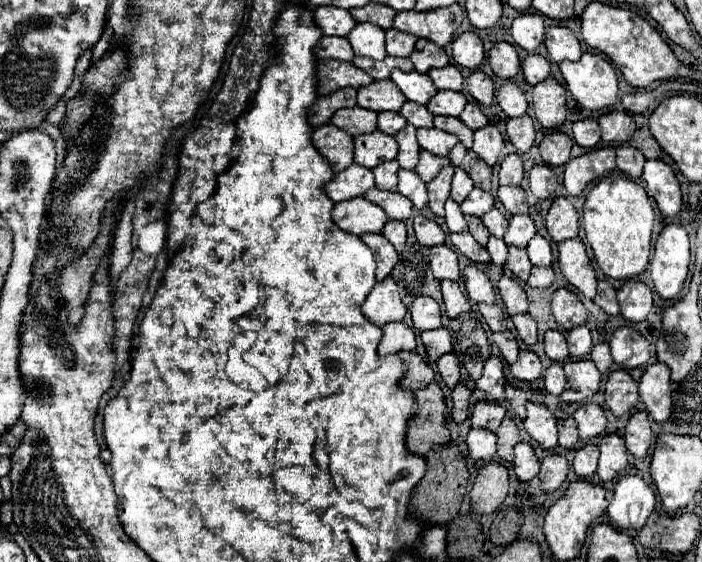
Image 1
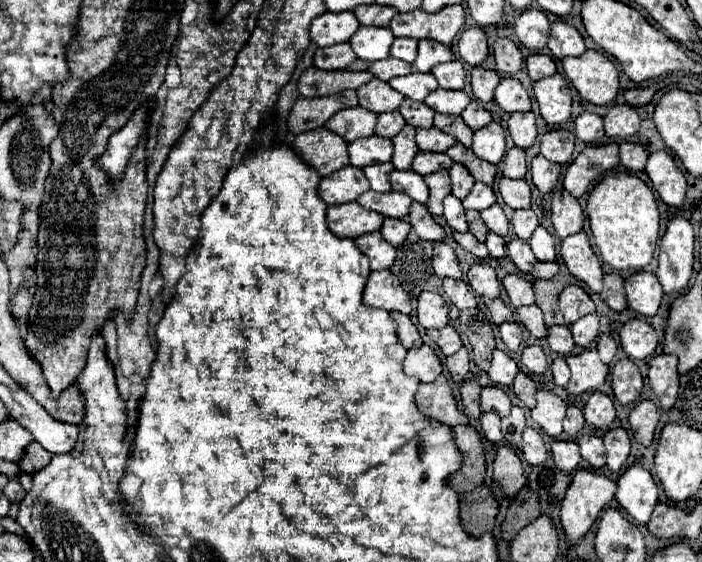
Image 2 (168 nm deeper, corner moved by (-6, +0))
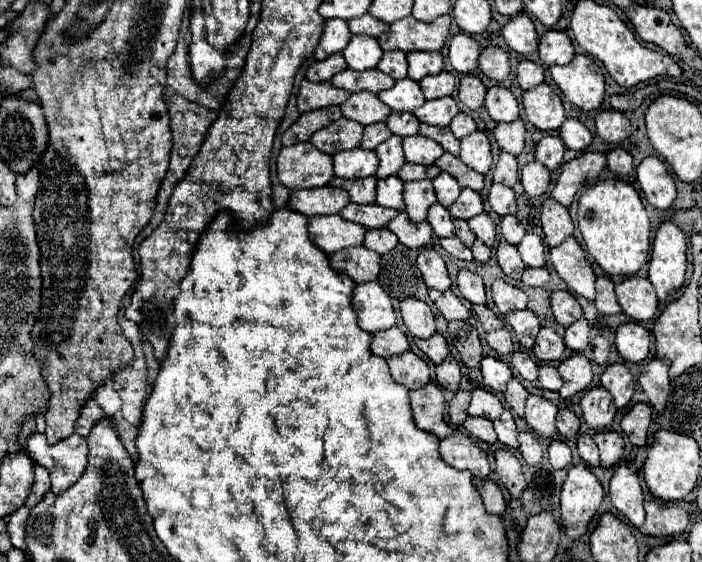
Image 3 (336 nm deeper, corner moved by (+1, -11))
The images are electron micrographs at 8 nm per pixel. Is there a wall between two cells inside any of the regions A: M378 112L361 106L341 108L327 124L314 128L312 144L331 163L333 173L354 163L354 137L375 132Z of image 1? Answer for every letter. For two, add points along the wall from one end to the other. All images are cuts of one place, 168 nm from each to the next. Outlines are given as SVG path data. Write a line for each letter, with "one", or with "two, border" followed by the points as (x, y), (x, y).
A: two, border (330, 122), (347, 131), (353, 137)

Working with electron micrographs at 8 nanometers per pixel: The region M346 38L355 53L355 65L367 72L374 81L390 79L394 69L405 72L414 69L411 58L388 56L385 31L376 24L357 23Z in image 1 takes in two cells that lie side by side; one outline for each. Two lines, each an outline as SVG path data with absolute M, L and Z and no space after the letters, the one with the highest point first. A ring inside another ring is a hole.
M357 23L346 38L349 39L356 57L381 61L388 56L385 31L376 24Z
M386 56L381 61L372 60L367 57L355 57L354 63L357 67L367 72L374 81L390 79L394 69L412 72L414 69L413 61L408 57Z

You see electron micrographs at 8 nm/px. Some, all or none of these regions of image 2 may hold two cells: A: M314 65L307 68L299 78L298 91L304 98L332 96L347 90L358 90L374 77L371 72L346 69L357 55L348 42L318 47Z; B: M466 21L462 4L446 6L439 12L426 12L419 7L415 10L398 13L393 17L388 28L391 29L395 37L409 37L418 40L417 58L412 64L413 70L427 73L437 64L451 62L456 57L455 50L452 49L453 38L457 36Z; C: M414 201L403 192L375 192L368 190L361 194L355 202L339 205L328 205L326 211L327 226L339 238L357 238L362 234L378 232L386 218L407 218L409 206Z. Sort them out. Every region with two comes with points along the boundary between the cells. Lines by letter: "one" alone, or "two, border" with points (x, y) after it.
A: two, border (314, 65), (320, 69), (327, 70), (345, 69)
B: two, border (418, 41), (422, 38), (436, 39), (451, 47)
C: two, border (356, 200), (359, 204), (385, 216)

